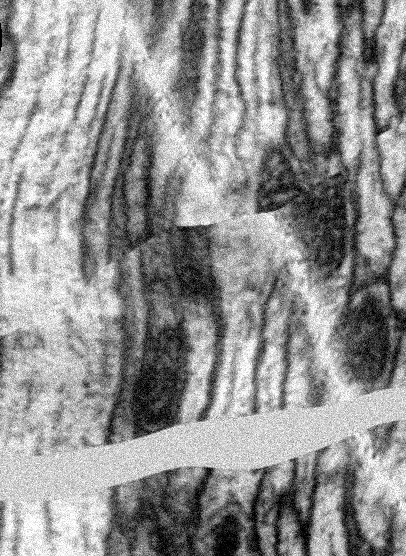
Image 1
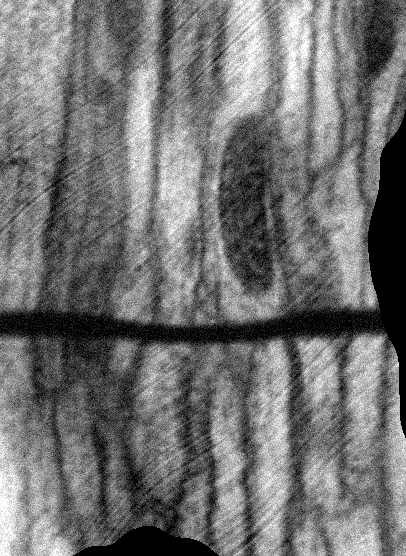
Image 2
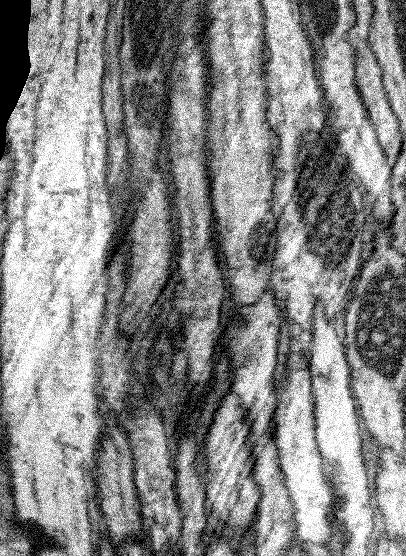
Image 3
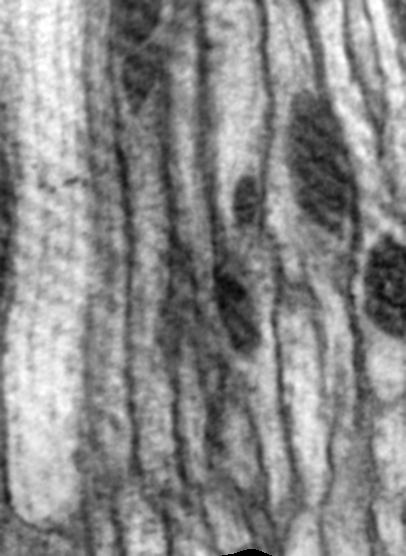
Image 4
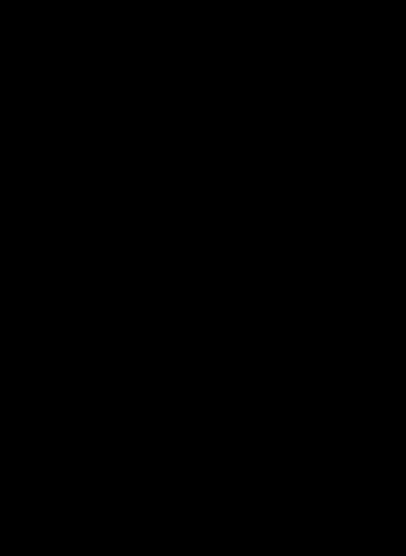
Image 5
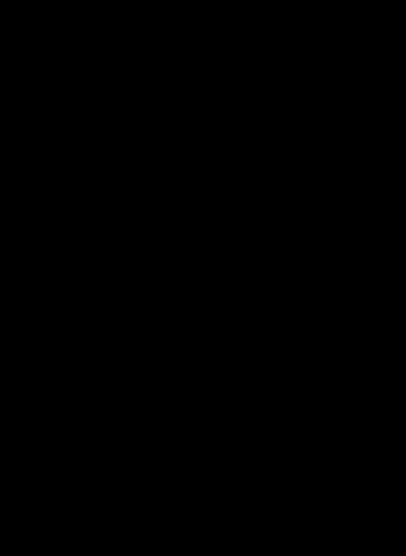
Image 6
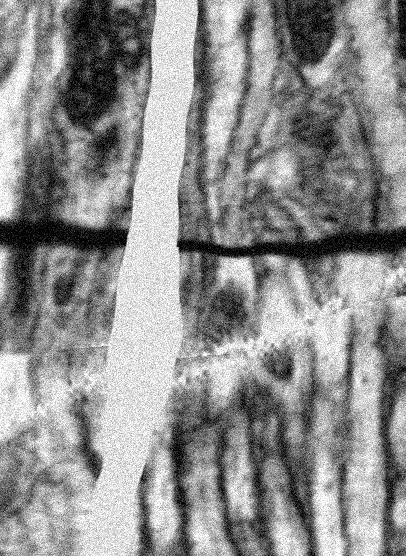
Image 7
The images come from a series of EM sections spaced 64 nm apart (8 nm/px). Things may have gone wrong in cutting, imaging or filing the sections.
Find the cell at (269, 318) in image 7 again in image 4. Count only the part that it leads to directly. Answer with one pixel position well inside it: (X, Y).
(303, 386)

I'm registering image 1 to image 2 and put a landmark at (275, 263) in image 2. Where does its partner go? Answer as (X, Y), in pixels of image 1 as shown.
(348, 248)

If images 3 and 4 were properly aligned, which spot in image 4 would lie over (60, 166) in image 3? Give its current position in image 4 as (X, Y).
(54, 163)

